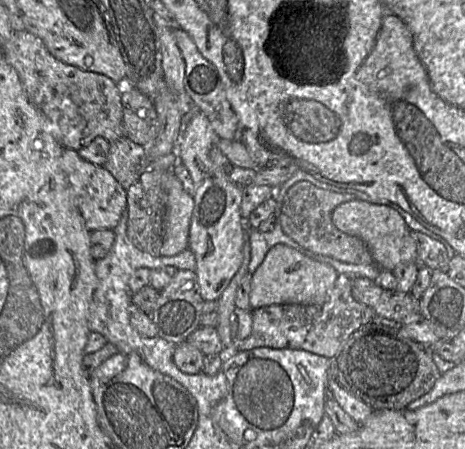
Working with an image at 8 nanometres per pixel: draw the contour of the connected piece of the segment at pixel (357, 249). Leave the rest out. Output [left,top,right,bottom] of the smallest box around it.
[278,181,374,264]

